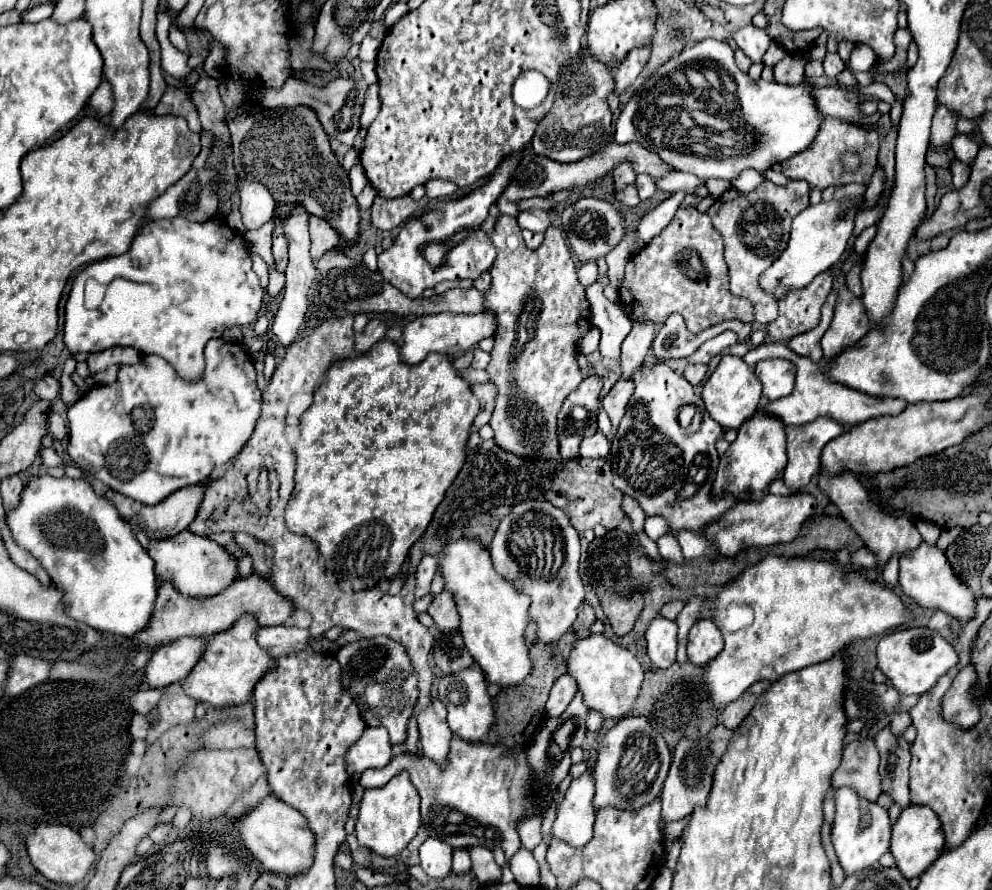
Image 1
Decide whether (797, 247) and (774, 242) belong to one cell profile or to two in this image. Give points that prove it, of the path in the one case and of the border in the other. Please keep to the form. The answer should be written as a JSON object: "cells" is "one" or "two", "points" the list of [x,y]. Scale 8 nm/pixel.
{"cells":"two","points":[[777,299],[769,295],[769,292],[766,292],[760,286],[760,276],[784,252],[791,234],[792,222],[809,205]]}

